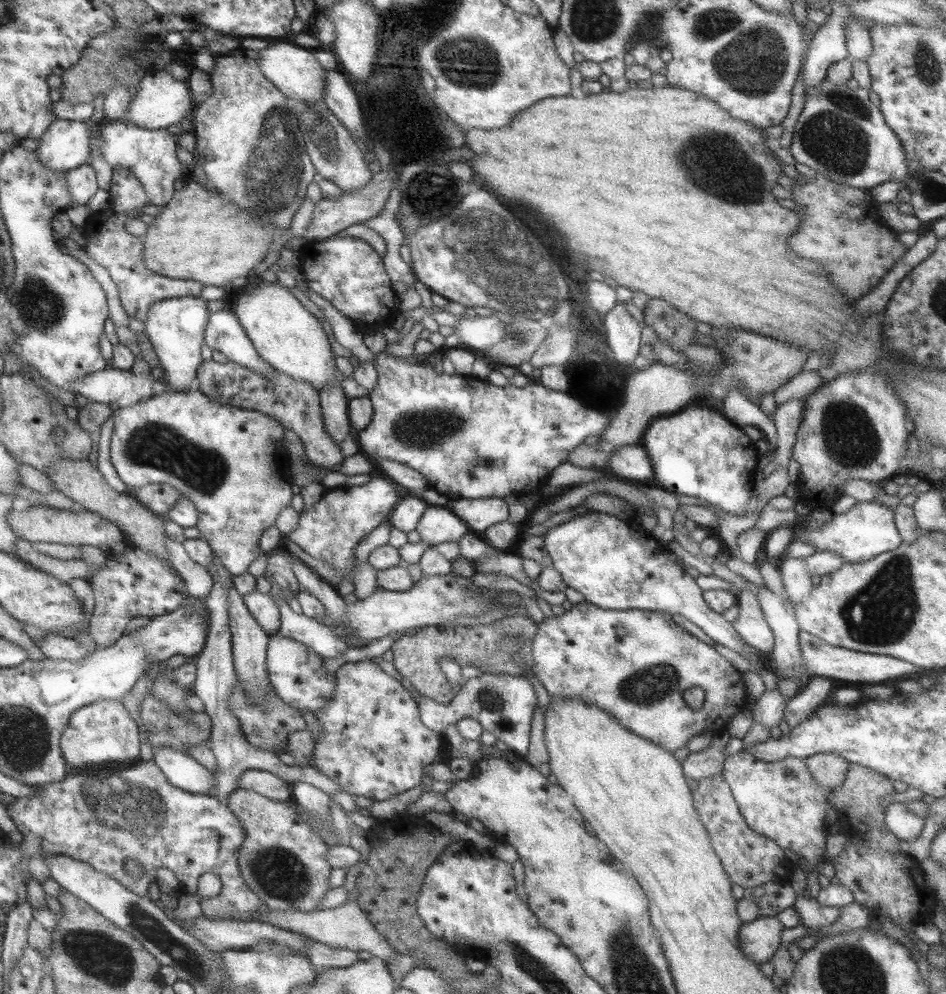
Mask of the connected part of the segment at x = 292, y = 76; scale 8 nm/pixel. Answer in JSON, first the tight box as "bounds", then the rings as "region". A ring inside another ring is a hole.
{"bounds":[256,41,325,103],"region":[[[268,41],[267,48],[256,52],[257,67],[263,76],[275,85],[277,90],[282,92],[282,96],[287,99],[295,99],[303,103],[313,103],[323,101],[323,91],[325,91],[325,73],[313,56],[307,52],[306,48],[301,48],[289,42]]]}

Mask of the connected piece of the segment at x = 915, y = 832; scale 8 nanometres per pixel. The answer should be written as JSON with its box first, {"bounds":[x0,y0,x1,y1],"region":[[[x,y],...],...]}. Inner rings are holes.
{"bounds":[883,802,924,841],"region":[[[891,802],[883,812],[885,826],[898,840],[914,841],[919,836],[924,818],[913,814],[905,804]]]}

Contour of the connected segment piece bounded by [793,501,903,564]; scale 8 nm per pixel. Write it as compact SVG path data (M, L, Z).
M856 502L845 514L832 513L829 522L820 528L795 529L794 541L803 542L815 551L829 550L843 558L843 563L865 562L881 552L887 552L902 544L902 536L898 534L893 521L891 508L879 502Z

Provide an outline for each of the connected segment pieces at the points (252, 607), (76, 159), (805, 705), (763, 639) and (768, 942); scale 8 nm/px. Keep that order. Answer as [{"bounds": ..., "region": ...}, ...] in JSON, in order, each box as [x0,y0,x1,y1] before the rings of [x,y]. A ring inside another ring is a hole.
[{"bounds":[242,590,280,635],"region":[[[253,590],[251,593],[243,595],[242,598],[246,610],[265,631],[265,634],[275,635],[279,628],[280,613],[278,606],[270,598],[270,592],[261,594],[261,592]]]},{"bounds":[37,119,90,172],"region":[[[56,119],[38,139],[37,158],[51,172],[66,172],[84,164],[90,154],[85,122]]]},{"bounds":[783,676,833,728],"region":[[[824,676],[809,677],[807,684],[797,691],[797,693],[788,699],[783,710],[783,719],[789,728],[803,722],[823,700],[829,696],[833,688],[833,682],[830,678]]]},{"bounds":[732,589,774,655],"region":[[[746,589],[738,590],[736,593],[739,615],[733,620],[732,628],[750,647],[768,655],[774,638],[767,620],[763,618],[758,598]]]},{"bounds":[737,916,781,965],"region":[[[758,916],[755,920],[742,923],[737,941],[741,953],[755,965],[768,962],[781,944],[781,922],[777,917]]]}]

